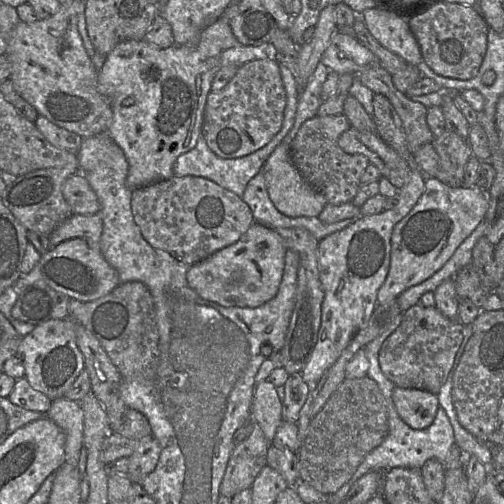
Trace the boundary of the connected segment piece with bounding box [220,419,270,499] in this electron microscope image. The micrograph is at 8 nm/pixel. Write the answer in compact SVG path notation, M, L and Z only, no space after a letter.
M252 419L252 432L231 453L220 495L232 499L240 491L251 488L262 468L267 466L269 444L259 424Z

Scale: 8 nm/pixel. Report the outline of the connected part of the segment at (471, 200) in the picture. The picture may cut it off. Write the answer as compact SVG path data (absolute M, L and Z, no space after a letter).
M426 178L425 190L418 202L393 228L389 271L378 290L377 303L398 298L406 289L440 270L485 219L488 208L488 193L477 186L450 187L436 178Z

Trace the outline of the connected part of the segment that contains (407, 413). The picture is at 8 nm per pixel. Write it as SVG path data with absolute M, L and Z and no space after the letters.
M395 386L392 398L401 419L415 430L428 428L440 407L437 395L424 390Z

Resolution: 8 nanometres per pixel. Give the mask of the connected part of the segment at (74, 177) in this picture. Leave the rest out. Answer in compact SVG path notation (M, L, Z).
M83 172L70 175L63 184L63 196L73 214L100 213L98 197Z

